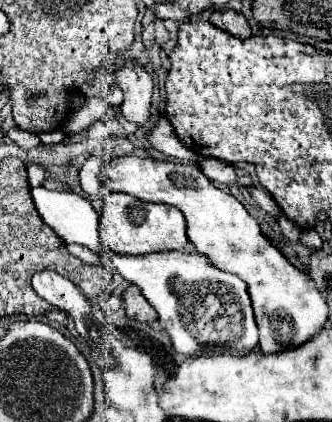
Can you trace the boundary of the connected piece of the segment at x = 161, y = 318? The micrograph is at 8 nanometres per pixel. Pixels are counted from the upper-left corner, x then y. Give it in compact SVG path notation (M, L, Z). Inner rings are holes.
M110 252L110 260L154 306L158 322L168 332L176 352L192 356L198 348L222 346L244 354L258 346L258 328L246 282L230 272L214 268L206 256L198 252L154 252L144 256L120 256Z

